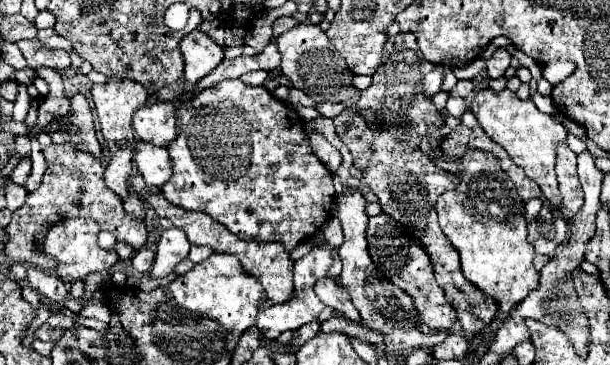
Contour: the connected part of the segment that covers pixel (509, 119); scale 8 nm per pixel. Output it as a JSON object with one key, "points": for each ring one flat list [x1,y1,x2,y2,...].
{"points":[[490,88,478,90,474,96,474,104,470,104,472,114,478,118,482,130,498,142,508,156,524,168,524,172,540,186,542,194,550,202,554,210,562,210,562,194,556,180,556,146,568,140,566,126,558,120,558,114,544,114,536,108,536,104,528,100,520,100,516,92,502,90,502,94,492,92]]}

